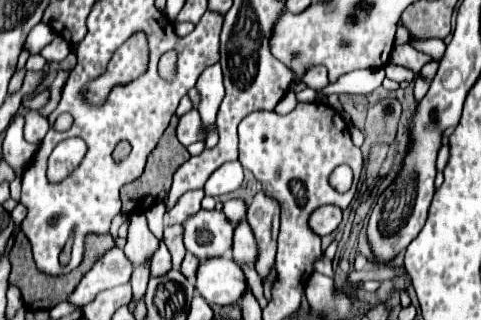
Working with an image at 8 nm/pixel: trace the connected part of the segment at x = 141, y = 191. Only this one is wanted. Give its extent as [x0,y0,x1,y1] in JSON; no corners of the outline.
[121,115,190,213]

